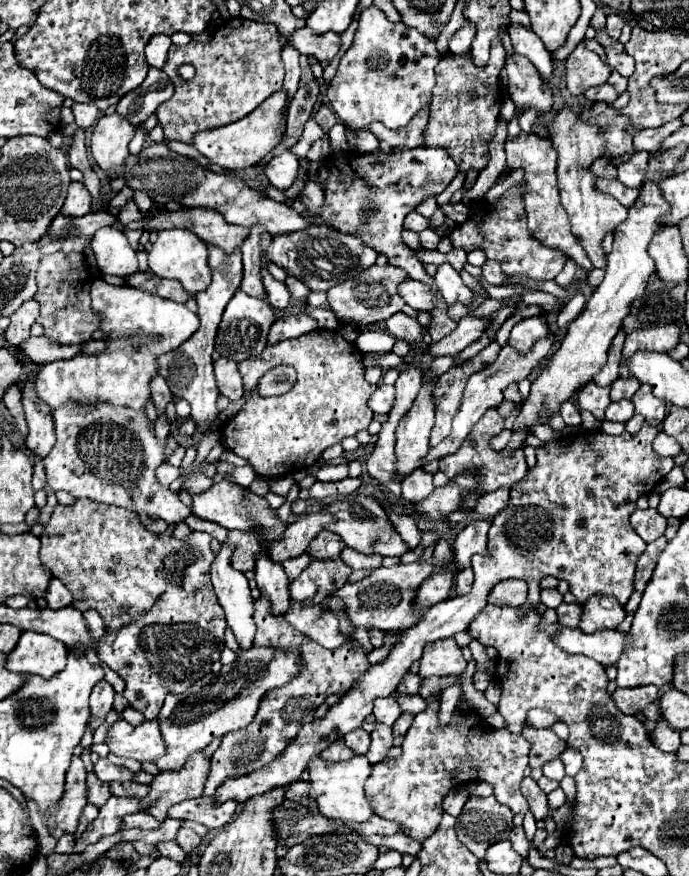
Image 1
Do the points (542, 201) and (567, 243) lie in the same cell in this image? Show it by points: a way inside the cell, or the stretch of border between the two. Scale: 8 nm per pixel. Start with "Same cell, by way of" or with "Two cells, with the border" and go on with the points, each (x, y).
Same cell, by way of (562, 243)

